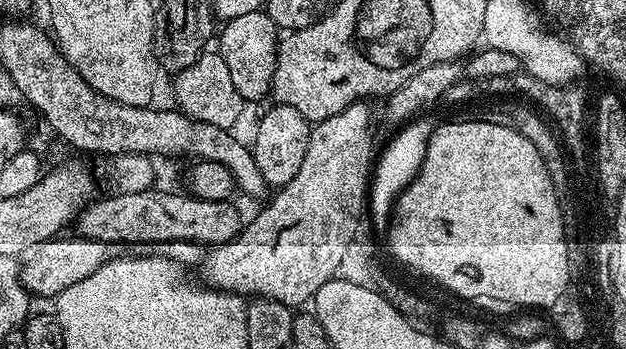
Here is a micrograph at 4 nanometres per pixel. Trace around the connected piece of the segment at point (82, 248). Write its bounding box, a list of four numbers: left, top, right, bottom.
[19,237,121,301]

